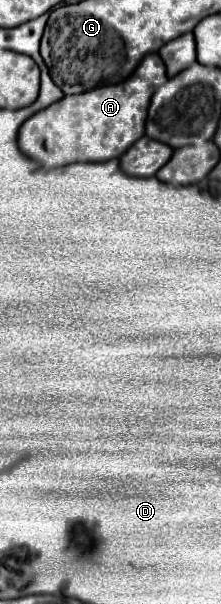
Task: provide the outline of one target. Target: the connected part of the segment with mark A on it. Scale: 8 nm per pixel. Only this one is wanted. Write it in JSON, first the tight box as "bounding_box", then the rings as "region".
{"bounding_box":[17,53,167,169],"region":[[[157,53],[147,55],[133,77],[121,85],[99,87],[87,93],[69,95],[29,117],[17,137],[19,151],[45,169],[73,161],[109,161],[121,157],[145,131],[147,107],[153,91],[167,81],[165,65]]]}

